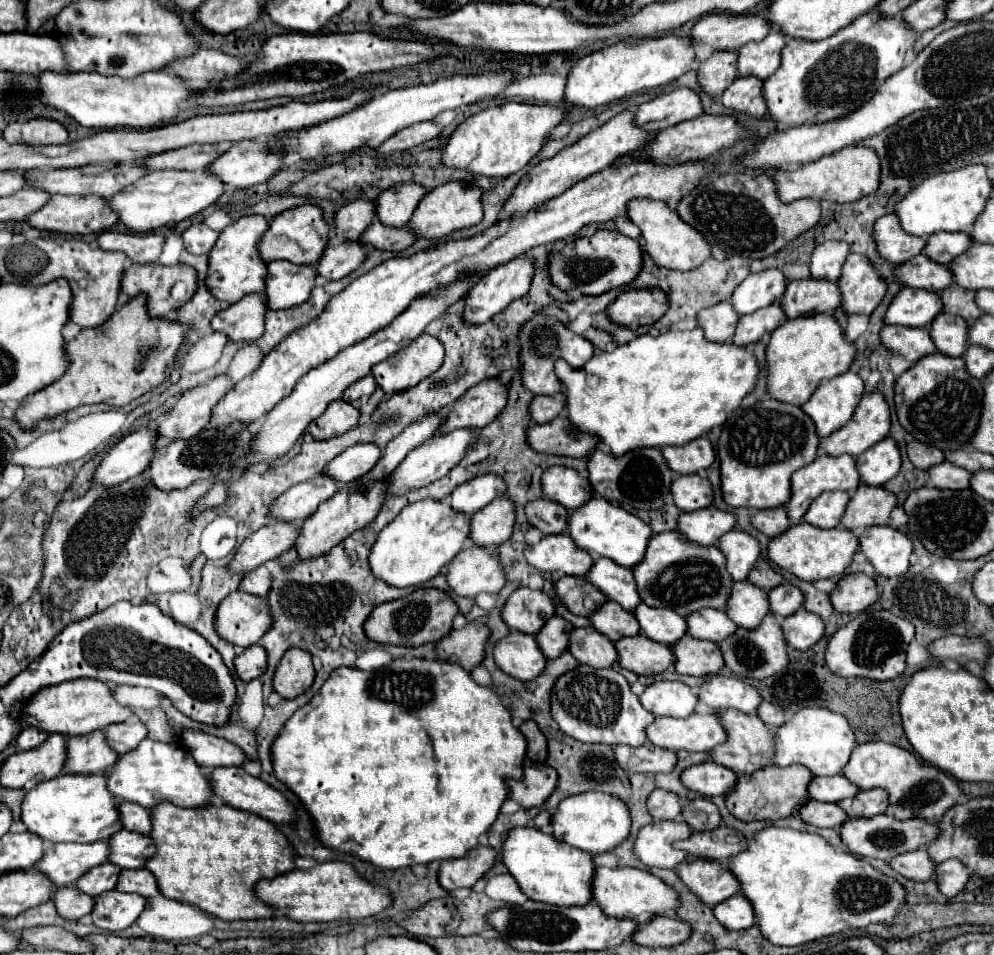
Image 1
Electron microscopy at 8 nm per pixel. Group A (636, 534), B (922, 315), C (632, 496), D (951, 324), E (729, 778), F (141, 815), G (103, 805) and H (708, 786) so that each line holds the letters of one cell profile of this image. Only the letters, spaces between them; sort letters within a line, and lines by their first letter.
A
B
C
D
E H
F
G

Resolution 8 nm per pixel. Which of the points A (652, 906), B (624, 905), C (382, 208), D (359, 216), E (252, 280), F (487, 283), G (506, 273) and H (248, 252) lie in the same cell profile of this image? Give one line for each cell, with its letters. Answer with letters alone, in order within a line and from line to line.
A B
C
D
E H
F G

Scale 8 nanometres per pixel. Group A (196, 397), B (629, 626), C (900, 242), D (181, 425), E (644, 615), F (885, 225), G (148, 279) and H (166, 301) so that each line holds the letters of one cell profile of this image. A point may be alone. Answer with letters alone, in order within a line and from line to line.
A D
B
C F
E
G H

